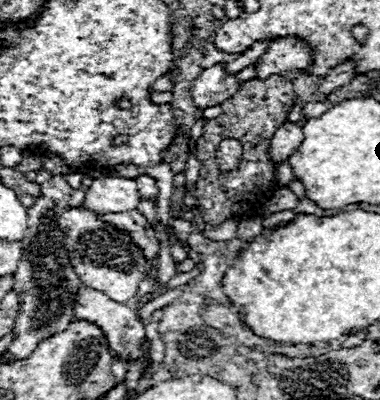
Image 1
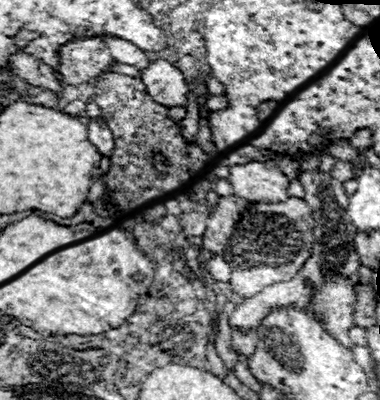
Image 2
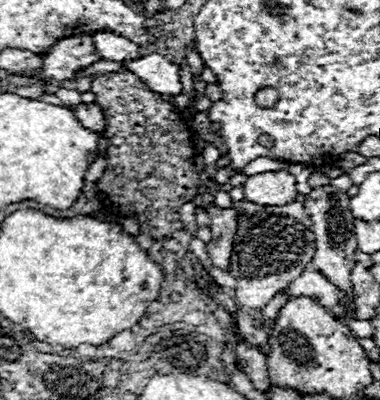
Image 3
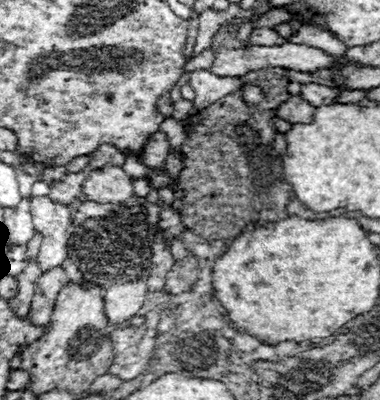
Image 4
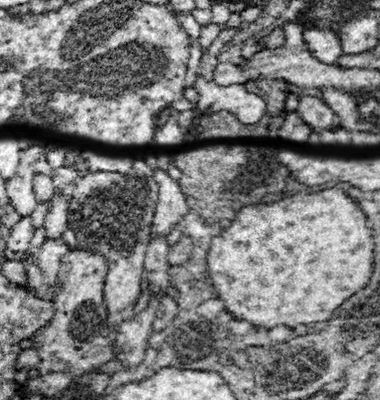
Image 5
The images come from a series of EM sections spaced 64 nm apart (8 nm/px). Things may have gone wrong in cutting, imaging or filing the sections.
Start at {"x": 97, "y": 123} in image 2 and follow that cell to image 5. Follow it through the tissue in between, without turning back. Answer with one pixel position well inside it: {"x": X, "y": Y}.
{"x": 295, "y": 130}

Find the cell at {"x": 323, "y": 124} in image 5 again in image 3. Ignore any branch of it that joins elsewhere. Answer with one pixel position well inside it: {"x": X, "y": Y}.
{"x": 69, "y": 97}

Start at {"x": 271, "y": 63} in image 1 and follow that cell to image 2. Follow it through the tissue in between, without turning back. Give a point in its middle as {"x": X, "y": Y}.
{"x": 81, "y": 59}

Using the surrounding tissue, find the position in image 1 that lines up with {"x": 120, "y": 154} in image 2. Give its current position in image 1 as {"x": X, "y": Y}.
{"x": 266, "y": 149}

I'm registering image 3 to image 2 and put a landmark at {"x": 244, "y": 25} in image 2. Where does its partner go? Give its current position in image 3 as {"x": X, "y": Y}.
{"x": 240, "y": 18}

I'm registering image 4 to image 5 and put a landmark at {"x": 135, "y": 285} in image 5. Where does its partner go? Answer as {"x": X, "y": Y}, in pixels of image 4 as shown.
{"x": 136, "y": 303}

